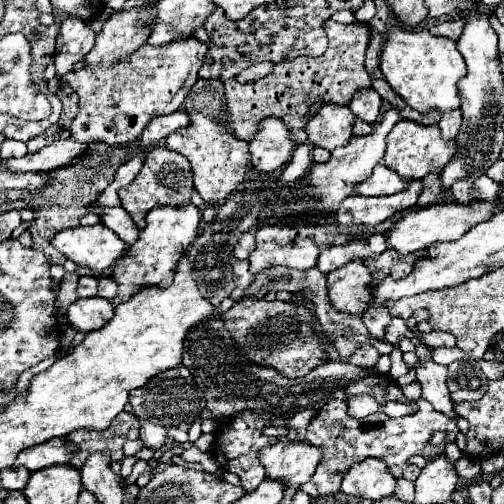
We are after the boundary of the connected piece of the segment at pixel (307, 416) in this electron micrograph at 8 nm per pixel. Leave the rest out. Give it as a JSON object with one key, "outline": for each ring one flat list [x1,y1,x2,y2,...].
{"outline":[[307,408,306,410,302,410,294,415,288,421,288,426,295,428,296,432,298,432,298,436,296,436,296,442,304,442,306,437,307,427,310,424,310,421,317,414,317,411,312,408]]}

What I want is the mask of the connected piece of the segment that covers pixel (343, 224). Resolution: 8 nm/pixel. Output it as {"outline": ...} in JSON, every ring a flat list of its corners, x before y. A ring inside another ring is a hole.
{"outline":[[412,180,408,190,398,192,394,196,378,196,378,198,350,196,340,204,334,220,340,228,378,226,384,220,392,218,396,212,414,208,420,192,422,192,422,182]]}

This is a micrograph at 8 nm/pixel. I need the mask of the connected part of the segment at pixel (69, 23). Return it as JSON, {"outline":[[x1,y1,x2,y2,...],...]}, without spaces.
{"outline":[[78,18,62,20,60,34,56,38,56,74,64,76,76,68,78,62,94,46,94,32]]}

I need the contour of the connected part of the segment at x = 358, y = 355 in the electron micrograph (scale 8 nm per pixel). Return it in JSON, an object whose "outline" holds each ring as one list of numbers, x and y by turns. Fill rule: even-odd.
{"outline":[[362,344,352,356,350,356,350,364,354,366,362,366,362,368,368,368,368,366,376,366,380,354,374,346,370,344]]}

